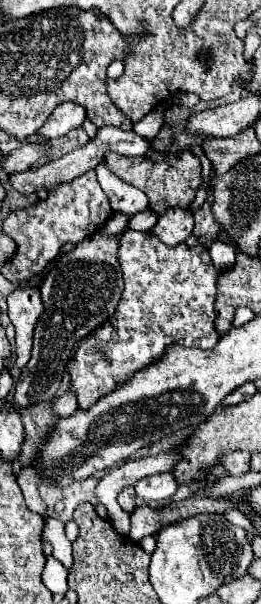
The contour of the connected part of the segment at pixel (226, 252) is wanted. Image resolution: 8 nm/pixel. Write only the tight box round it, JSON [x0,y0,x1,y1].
[209,240,235,272]

